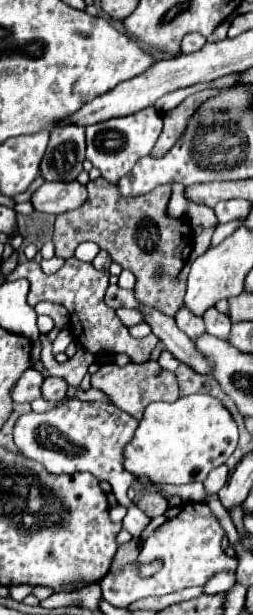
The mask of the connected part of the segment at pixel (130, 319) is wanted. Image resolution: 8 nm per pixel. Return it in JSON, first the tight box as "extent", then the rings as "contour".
{"extent":[117,310,143,326],"contour":[[[117,310],[117,316],[125,326],[135,326],[135,324],[143,322],[141,312],[137,312],[137,310]]]}

